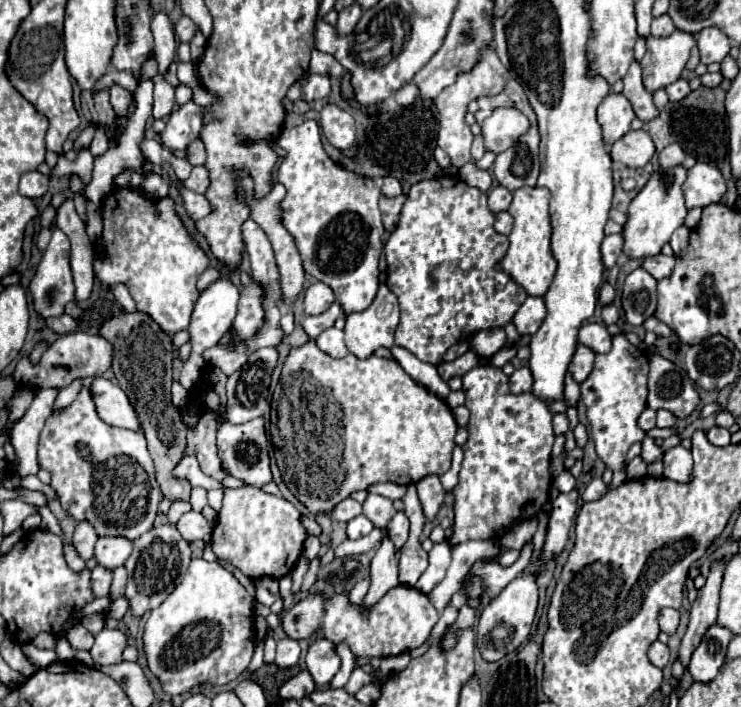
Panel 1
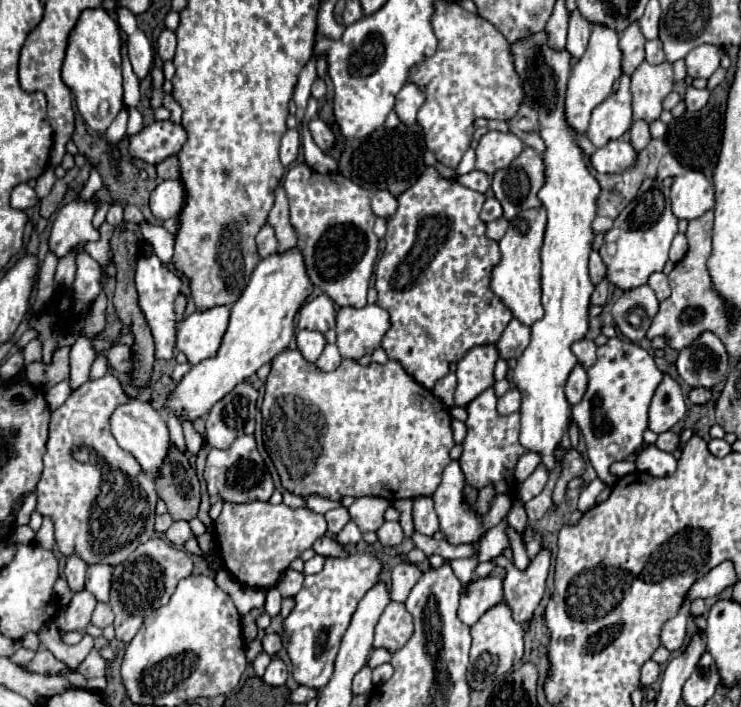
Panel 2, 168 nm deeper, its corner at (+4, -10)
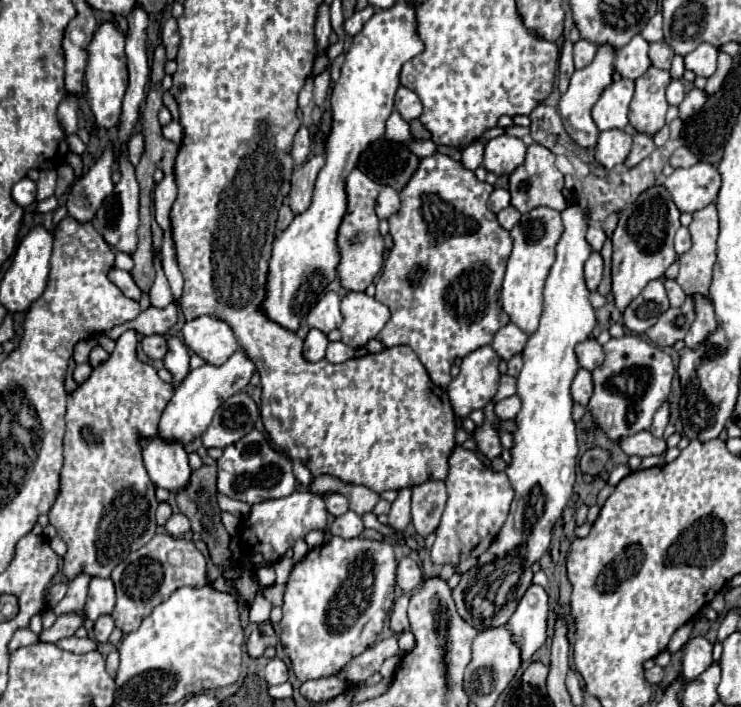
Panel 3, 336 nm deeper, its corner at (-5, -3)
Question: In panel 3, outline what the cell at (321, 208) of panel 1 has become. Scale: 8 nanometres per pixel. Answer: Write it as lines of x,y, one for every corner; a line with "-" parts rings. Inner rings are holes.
354,169
346,177
346,195
348,195
348,209
344,213
342,225
338,227
338,251
340,251
340,261
338,261
338,277
344,289
364,293
368,285
374,281
378,271
382,269
384,263
384,237
378,231
378,217
374,213
376,199
380,193
380,185
368,179
362,171

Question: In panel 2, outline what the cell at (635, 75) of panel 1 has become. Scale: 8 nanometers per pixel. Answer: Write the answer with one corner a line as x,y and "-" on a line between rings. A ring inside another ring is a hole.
635,120
633,126
631,126
631,146
641,152
651,140
651,134
649,134
649,124
643,122
643,120

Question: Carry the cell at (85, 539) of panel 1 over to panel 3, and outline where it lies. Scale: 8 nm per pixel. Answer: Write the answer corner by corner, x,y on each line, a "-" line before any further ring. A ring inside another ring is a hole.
78,573
74,579
70,579
66,595
62,597
62,601
58,605
54,605
52,611
56,615
82,611
84,603
86,603
86,597
88,597
88,583
90,583
90,575
88,573

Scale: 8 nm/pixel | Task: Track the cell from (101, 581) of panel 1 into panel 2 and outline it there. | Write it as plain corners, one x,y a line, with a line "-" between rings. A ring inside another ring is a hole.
85,590
77,592
71,598
71,602
67,604
65,612
59,610
59,614
55,618
55,624
57,624
59,632
67,634
67,632
73,632
73,630
83,630
91,620
95,604
97,602
93,600
93,596
89,596
89,592
85,592

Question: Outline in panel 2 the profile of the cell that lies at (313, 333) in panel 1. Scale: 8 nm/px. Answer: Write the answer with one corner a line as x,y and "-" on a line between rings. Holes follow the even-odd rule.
309,330
297,332
297,348
307,362
317,362
325,344
327,342
325,342
325,336
321,332
309,332

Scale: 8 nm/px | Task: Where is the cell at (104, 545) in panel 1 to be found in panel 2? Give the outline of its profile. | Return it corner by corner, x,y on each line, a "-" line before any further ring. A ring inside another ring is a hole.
93,564
93,566
87,568
85,590
91,592
97,602
107,602
109,600
111,572
113,572
113,566
109,566
109,564

